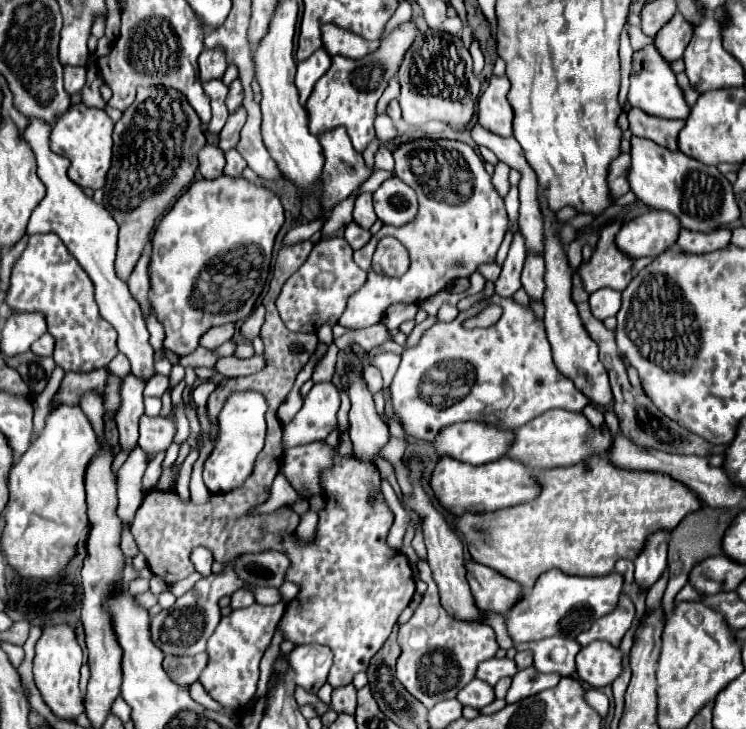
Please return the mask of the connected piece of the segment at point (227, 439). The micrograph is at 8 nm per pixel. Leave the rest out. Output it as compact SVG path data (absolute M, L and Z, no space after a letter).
M234 391L218 417L218 435L214 449L204 463L204 483L212 493L228 493L240 487L254 469L254 461L264 447L268 403L260 391Z

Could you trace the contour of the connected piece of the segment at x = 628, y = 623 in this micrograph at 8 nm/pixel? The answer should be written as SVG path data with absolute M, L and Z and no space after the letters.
M622 595L618 607L612 613L600 617L596 623L592 623L592 627L588 631L578 635L578 643L588 645L592 641L602 639L602 641L608 641L618 647L622 637L626 635L626 631L632 627L634 617L636 617L634 603L630 601L628 595Z

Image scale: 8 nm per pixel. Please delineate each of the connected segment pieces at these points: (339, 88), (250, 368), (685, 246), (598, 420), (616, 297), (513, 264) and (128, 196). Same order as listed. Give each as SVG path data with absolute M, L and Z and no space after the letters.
M410 19L402 25L398 25L392 33L388 33L388 37L382 37L380 47L362 59L334 55L328 73L324 73L324 77L320 77L320 81L316 83L312 95L308 97L308 101L304 105L308 111L310 133L320 135L322 131L342 125L348 129L354 149L358 153L362 153L368 147L368 143L376 137L376 131L374 131L376 101L380 99L382 91L388 87L388 81L392 79L392 75L398 73L404 53L412 47L418 33L420 33L418 25Z
M264 353L262 355L254 355L250 359L238 359L238 357L230 355L230 357L222 357L216 363L216 369L224 377L240 377L240 375L252 375L252 373L264 369L264 365L266 365Z
M682 229L676 241L676 245L682 247L684 253L692 255L712 253L728 247L728 243L730 243L730 229L720 229L720 233L692 233L688 229Z
M588 403L588 405L584 407L584 411L582 411L582 413L588 417L588 421L590 421L590 425L592 425L592 427L600 427L600 425L604 425L604 413L602 413L596 405Z
M598 289L596 293L590 295L592 315L600 321L604 321L606 317L616 315L618 309L620 309L620 299L622 299L622 295L614 289Z
M516 233L508 257L502 265L502 273L500 279L496 281L496 295L500 297L512 297L522 285L520 285L520 273L524 267L524 259L526 259L526 249L524 249L524 237L520 237L520 233Z
M140 87L136 93L136 101L122 113L120 121L114 125L114 157L112 167L108 171L108 181L104 187L104 207L116 219L120 227L118 235L118 257L116 257L116 273L122 279L128 279L138 257L142 255L144 245L150 241L154 225L158 217L168 209L168 205L178 197L178 191L186 189L194 173L198 169L198 151L206 145L202 121L196 111L190 107L188 99L172 89L172 87Z

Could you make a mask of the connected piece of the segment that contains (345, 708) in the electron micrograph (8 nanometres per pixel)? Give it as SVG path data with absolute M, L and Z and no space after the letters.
M352 683L342 685L332 691L332 709L336 713L350 713L356 711L356 687Z

